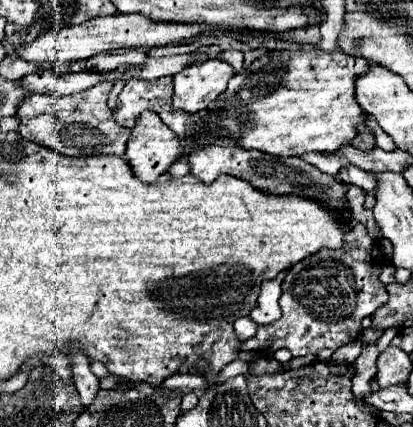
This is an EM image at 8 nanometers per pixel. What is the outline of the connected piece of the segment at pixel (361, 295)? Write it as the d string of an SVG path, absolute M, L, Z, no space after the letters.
M358 223L346 233L346 237L346 247L336 251L324 247L286 271L280 297L282 317L274 323L258 325L256 335L242 343L244 351L272 353L284 347L292 357L302 357L308 353L316 355L324 347L336 351L360 335L362 319L370 317L380 305L384 305L388 293L378 279L382 271L382 253L366 227Z

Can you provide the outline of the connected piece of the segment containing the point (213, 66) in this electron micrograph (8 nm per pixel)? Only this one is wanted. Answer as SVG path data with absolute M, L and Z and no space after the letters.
M212 59L198 67L188 67L174 77L174 109L198 113L208 107L220 93L224 93L228 79L234 75L232 65Z

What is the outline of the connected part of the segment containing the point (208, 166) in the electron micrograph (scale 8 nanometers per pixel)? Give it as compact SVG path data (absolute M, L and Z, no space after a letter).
M210 145L202 147L194 153L188 155L188 165L190 165L190 175L200 179L202 183L212 183L218 175L234 175L238 179L248 181L260 191L266 193L292 193L292 195L302 195L302 197L312 197L328 207L334 207L342 213L346 207L346 187L338 183L334 175L326 175L312 167L310 163L302 161L300 157L270 157L268 153L260 153L254 149L240 149L238 145Z

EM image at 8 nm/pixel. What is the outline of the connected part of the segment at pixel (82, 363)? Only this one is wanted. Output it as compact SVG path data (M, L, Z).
M70 353L68 359L72 363L72 379L80 401L84 407L88 407L100 389L100 379L90 371L90 359L86 359L84 353Z

